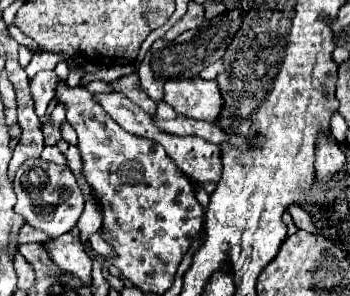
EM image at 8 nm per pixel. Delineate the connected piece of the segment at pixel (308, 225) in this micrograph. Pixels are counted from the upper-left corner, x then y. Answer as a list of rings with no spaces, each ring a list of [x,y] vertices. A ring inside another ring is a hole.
[[[291,205],[288,208],[288,212],[293,219],[296,219],[296,226],[298,228],[313,234],[321,233],[321,230],[315,226],[311,216],[302,207]]]

